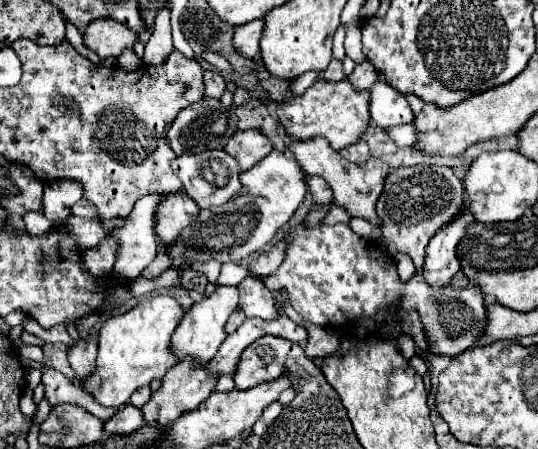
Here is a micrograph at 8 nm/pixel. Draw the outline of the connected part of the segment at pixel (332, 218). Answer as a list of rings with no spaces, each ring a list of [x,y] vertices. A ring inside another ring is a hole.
[[[331,205],[329,213],[325,215],[325,219],[321,223],[325,223],[325,225],[337,225],[337,223],[347,223],[347,219],[349,219],[349,215],[341,207]]]

